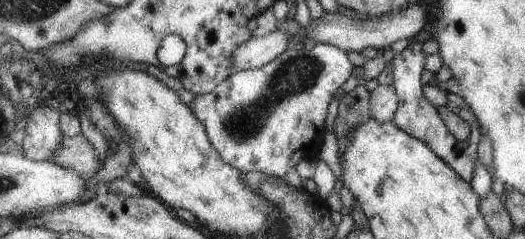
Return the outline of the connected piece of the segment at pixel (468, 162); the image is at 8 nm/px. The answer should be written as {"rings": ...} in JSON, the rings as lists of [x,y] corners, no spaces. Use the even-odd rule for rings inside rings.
{"rings":[[[409,42],[401,52],[395,52],[388,56],[388,62],[393,69],[392,86],[395,88],[395,94],[397,94],[397,103],[392,122],[397,128],[403,129],[404,132],[407,132],[410,136],[416,137],[417,140],[421,140],[424,144],[427,144],[429,149],[431,149],[444,164],[447,164],[457,176],[463,181],[470,182],[475,160],[478,160],[475,150],[478,150],[477,142],[480,142],[479,124],[477,124],[475,116],[472,116],[471,110],[465,106],[465,102],[461,100],[460,96],[447,93],[445,108],[449,109],[453,114],[468,124],[469,136],[463,141],[458,141],[449,130],[445,128],[445,124],[443,124],[443,121],[439,118],[437,107],[429,104],[424,96],[421,96],[421,92],[419,92],[419,72],[415,72],[415,70],[423,70],[423,60],[425,60],[425,58],[426,56],[421,52],[421,44],[419,44],[419,42]]]}

